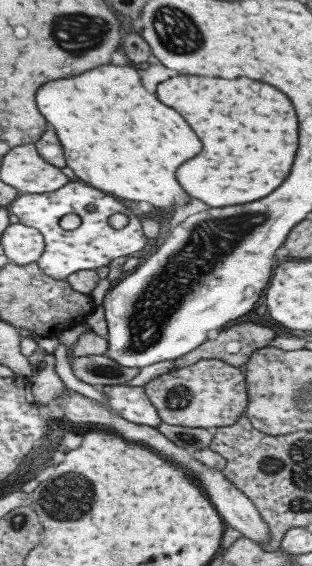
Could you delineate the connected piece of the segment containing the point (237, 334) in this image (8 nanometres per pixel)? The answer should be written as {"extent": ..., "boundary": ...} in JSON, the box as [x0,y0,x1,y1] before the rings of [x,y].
{"extent":[173,322,275,368],"boundary":[[[241,322],[220,329],[216,338],[205,339],[198,348],[173,360],[173,368],[184,368],[197,361],[216,359],[242,368],[255,350],[269,347],[275,332],[255,322]]]}

